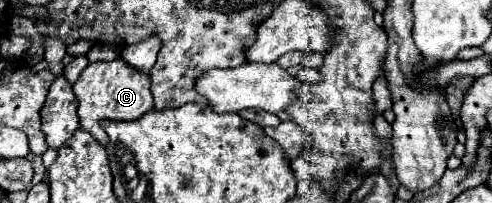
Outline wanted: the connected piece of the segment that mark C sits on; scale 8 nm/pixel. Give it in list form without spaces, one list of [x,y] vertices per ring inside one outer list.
[[[115,58],[111,62],[91,62],[83,72],[81,78],[73,84],[75,96],[79,100],[79,120],[81,128],[91,132],[95,140],[99,140],[101,146],[107,144],[107,134],[99,126],[101,120],[137,120],[145,112],[153,108],[153,96],[151,96],[151,82],[149,74],[137,74],[137,70],[129,70],[121,58]]]

